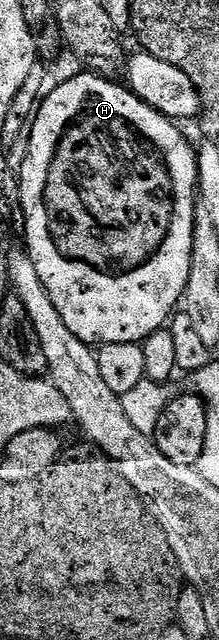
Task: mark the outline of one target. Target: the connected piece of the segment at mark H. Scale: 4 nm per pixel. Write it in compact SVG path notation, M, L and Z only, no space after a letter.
M85 70L82 76L71 77L70 80L63 81L58 88L50 87L32 118L31 127L27 132L29 149L25 152L25 161L21 166L19 164L22 210L25 211L23 233L27 251L35 262L35 270L39 270L39 278L43 278L43 286L47 286L47 294L51 294L51 302L55 302L55 310L59 310L63 322L67 322L67 330L71 330L75 338L90 346L115 342L141 344L152 332L159 331L161 327L162 331L170 323L175 312L173 307L182 303L191 274L193 231L199 215L199 179L195 148L189 145L188 138L177 129L180 127L172 119L140 100L124 83L113 83L117 82Z

